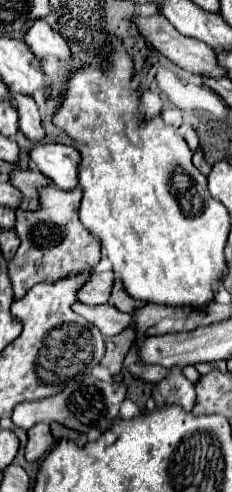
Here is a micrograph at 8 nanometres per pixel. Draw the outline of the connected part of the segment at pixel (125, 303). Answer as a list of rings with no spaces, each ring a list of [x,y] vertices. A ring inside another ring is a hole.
[[[115,277],[115,285],[113,285],[113,291],[111,291],[109,303],[113,303],[119,311],[127,311],[127,313],[131,313],[135,307],[143,305],[141,301],[133,299],[133,297],[127,297],[127,293],[125,293],[125,289],[123,289],[123,285],[121,285],[121,279],[119,279],[119,277]]]

